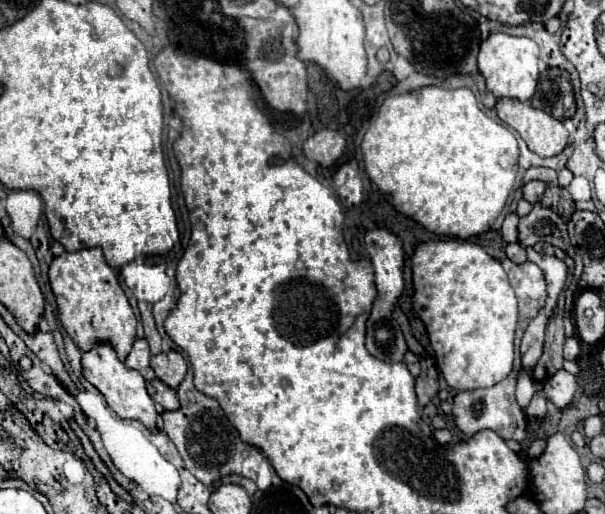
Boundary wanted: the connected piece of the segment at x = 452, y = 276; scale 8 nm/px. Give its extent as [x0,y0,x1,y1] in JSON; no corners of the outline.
[413,239,517,391]

